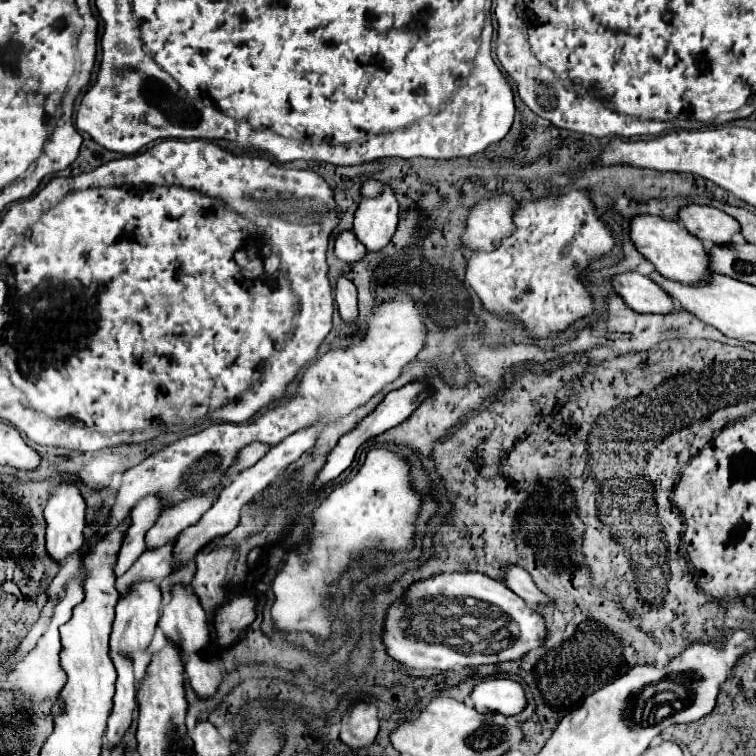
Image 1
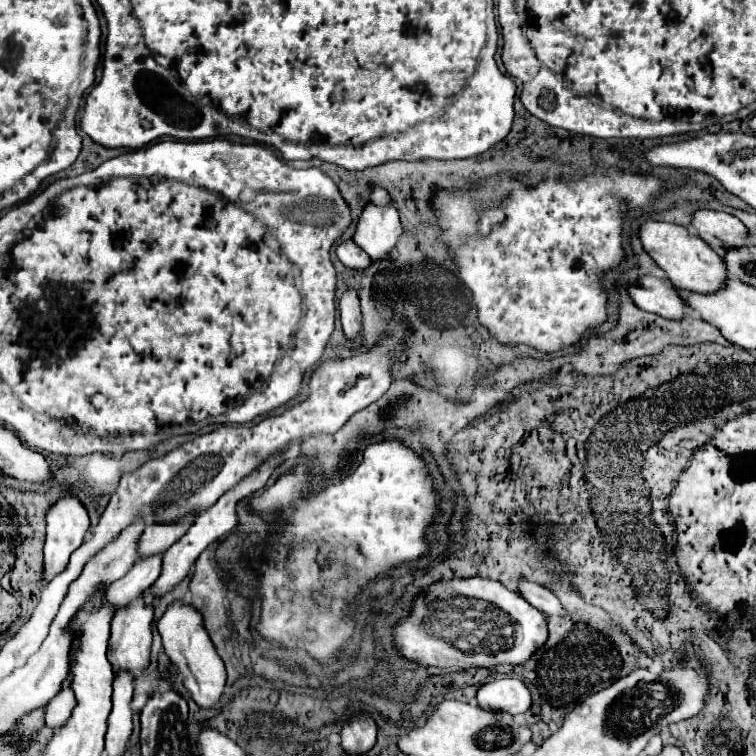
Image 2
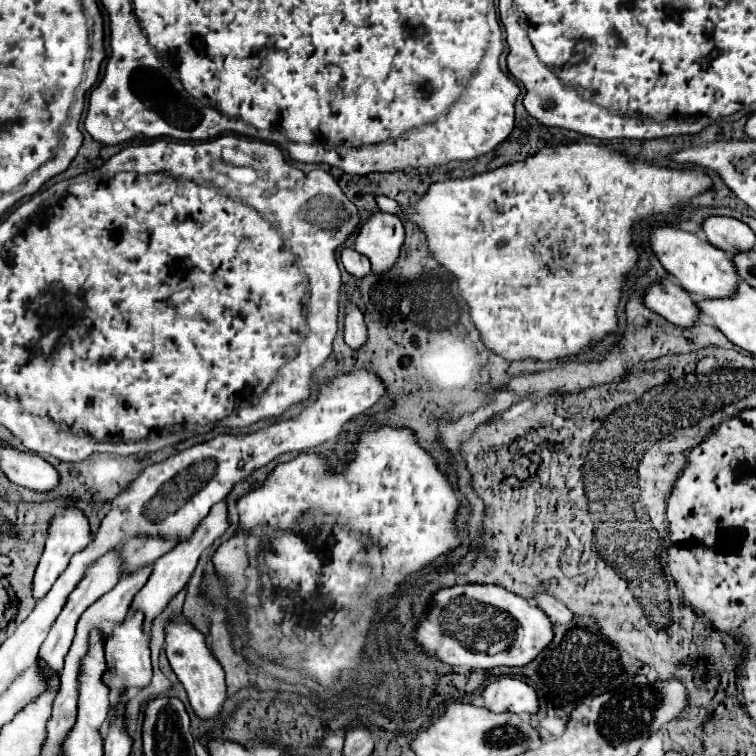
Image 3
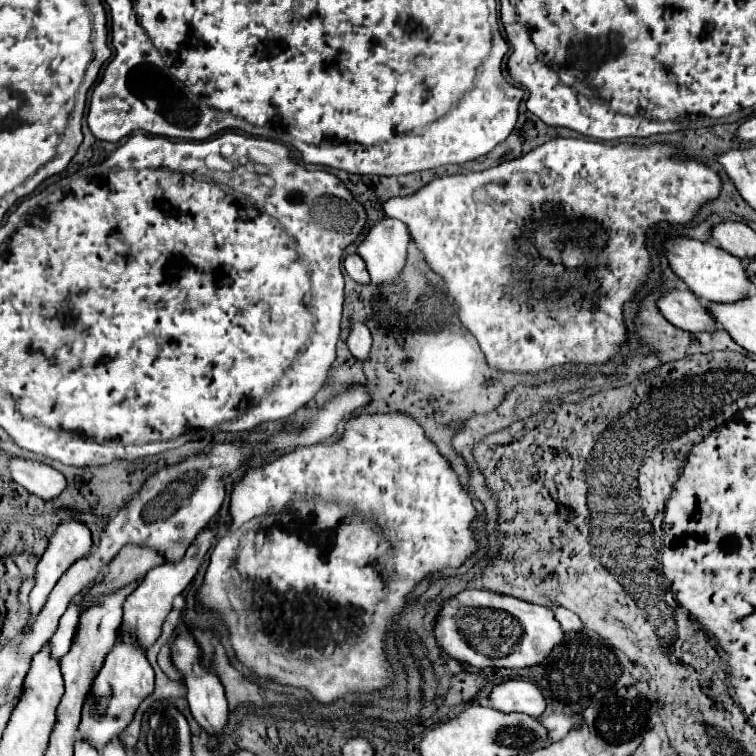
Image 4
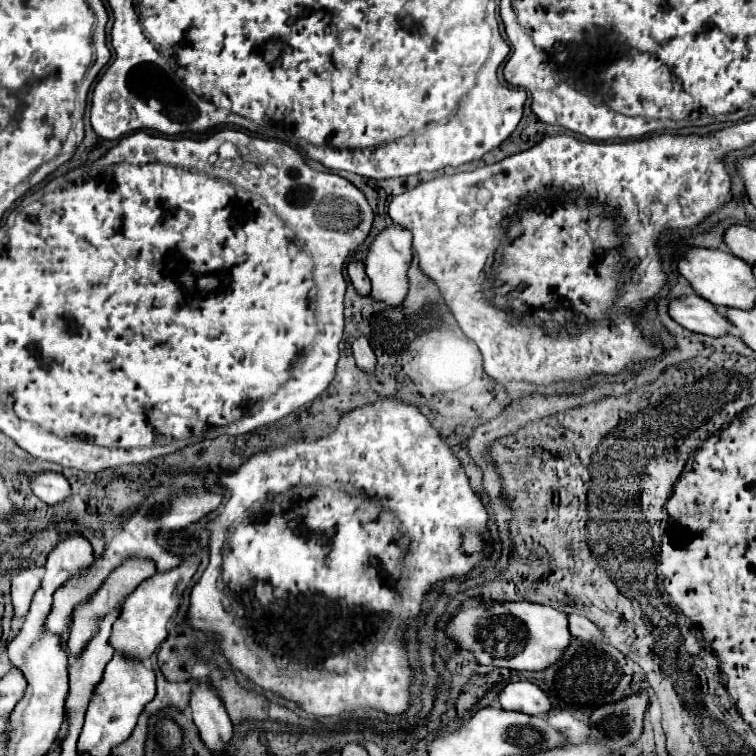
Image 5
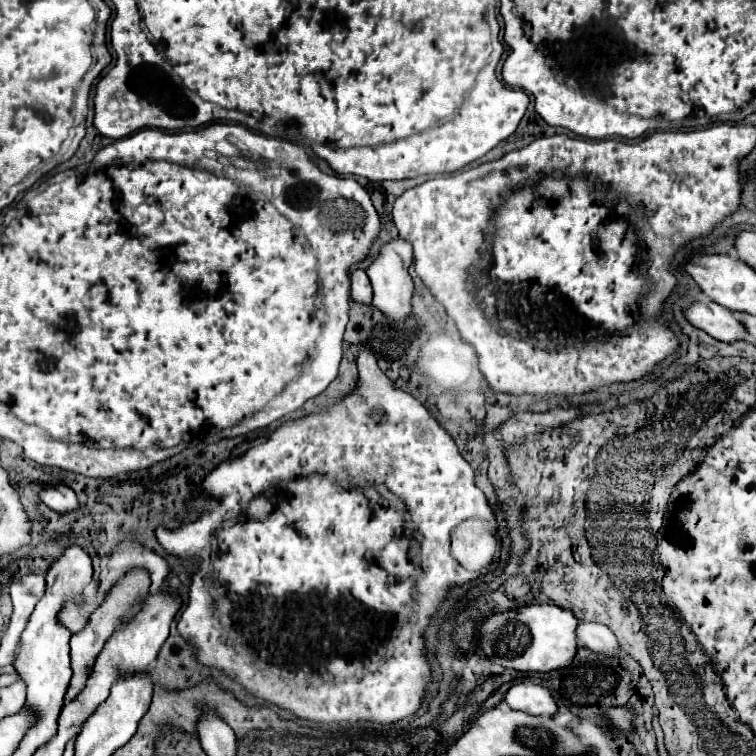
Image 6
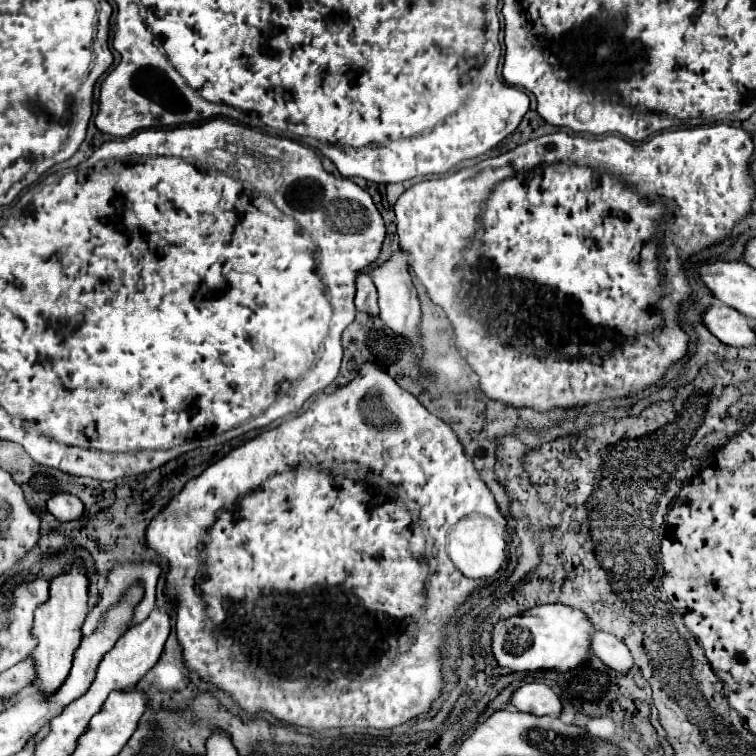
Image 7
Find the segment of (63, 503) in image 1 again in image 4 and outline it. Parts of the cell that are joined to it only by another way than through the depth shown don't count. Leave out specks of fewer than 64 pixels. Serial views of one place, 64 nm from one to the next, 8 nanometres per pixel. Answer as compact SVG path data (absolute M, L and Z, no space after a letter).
M70 520L70 522L64 522L64 524L58 526L58 530L50 538L50 544L48 544L42 560L38 562L38 568L36 568L36 586L30 592L30 622L28 624L32 624L32 620L42 612L42 608L44 608L44 604L48 600L48 594L52 592L56 582L62 578L62 574L76 560L88 556L90 548L92 548L92 538L90 538L90 530L84 524L78 524L76 520Z

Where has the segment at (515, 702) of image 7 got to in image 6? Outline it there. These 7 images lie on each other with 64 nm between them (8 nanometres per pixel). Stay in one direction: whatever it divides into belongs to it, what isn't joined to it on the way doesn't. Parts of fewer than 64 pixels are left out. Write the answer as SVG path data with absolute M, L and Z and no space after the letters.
M520 682L520 684L512 686L506 692L504 702L512 710L522 710L522 712L528 712L534 716L552 716L558 710L550 690L546 686L538 686L538 684L530 684L530 682Z

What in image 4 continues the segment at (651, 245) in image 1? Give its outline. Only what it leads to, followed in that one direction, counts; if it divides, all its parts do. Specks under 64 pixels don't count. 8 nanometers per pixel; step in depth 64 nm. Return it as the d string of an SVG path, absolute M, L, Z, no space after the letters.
M670 238L666 242L666 254L674 274L678 274L688 284L688 288L706 302L714 302L714 304L740 302L752 290L752 282L746 274L744 262L728 254L726 250L712 246L710 242L700 242L692 238Z

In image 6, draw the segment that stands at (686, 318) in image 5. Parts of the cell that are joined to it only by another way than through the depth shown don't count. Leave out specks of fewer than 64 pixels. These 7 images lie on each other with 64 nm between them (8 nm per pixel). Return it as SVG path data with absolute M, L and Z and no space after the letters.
M696 302L686 312L686 318L712 338L722 342L746 340L746 328L742 320L728 308L716 302Z

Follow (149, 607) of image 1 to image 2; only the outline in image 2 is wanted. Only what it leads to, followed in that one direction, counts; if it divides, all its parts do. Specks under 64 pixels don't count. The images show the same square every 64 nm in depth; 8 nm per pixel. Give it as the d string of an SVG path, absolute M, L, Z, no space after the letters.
M142 596L114 614L112 626L110 626L110 640L108 640L108 660L112 662L114 674L122 668L130 674L138 670L144 672L148 668L150 644L152 644L152 630L150 630L152 618L154 618L154 606L146 606L142 602Z

